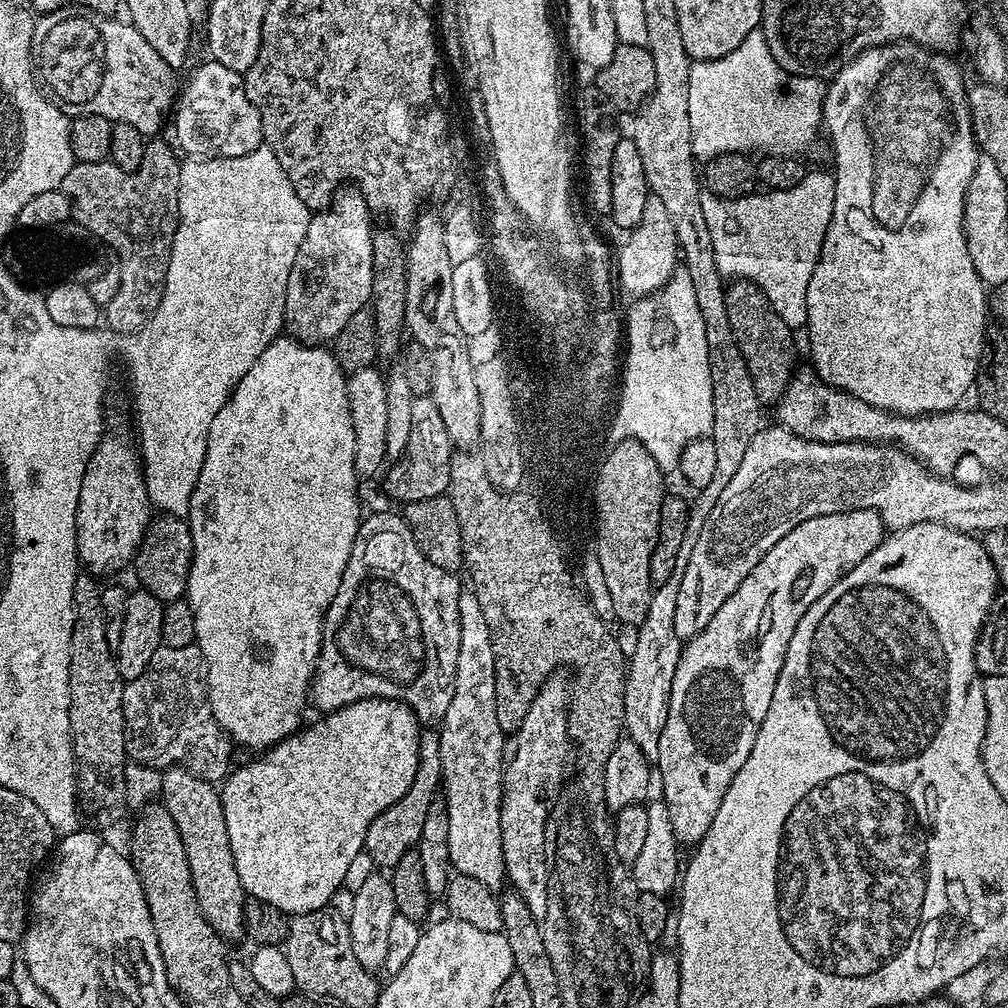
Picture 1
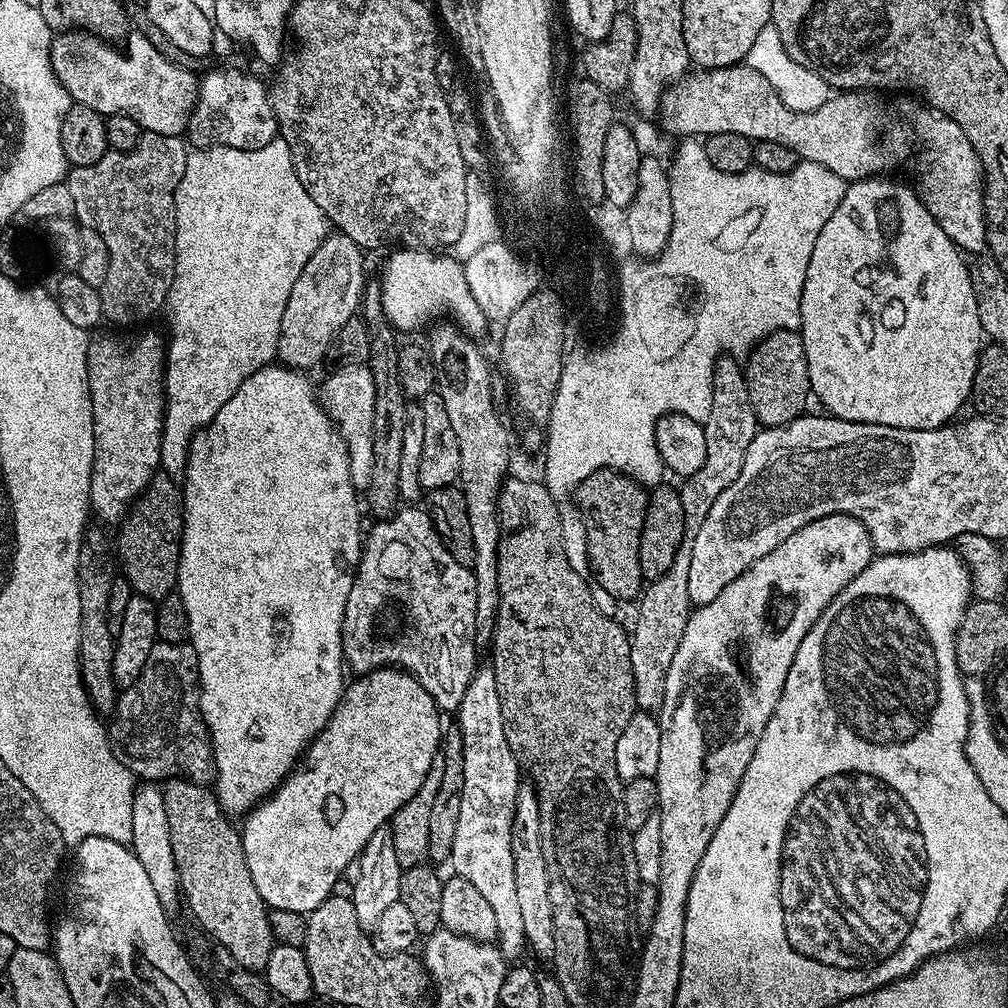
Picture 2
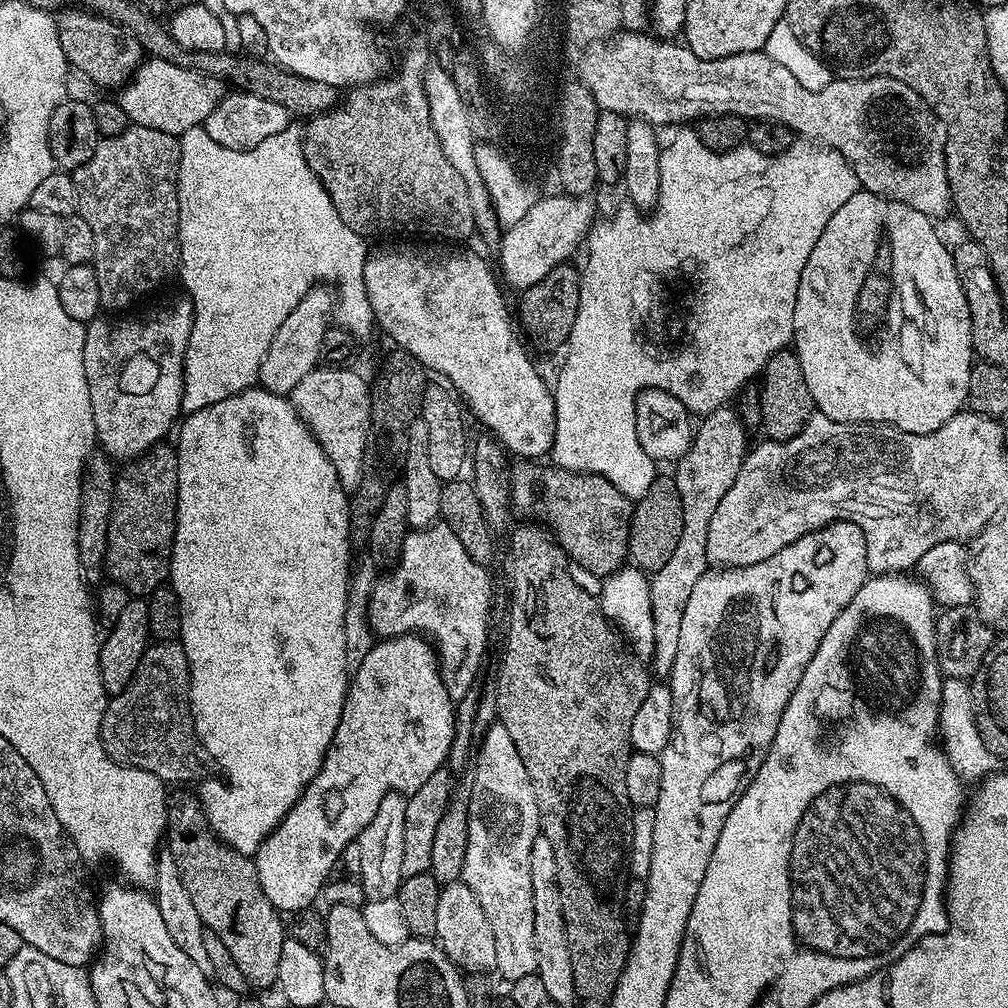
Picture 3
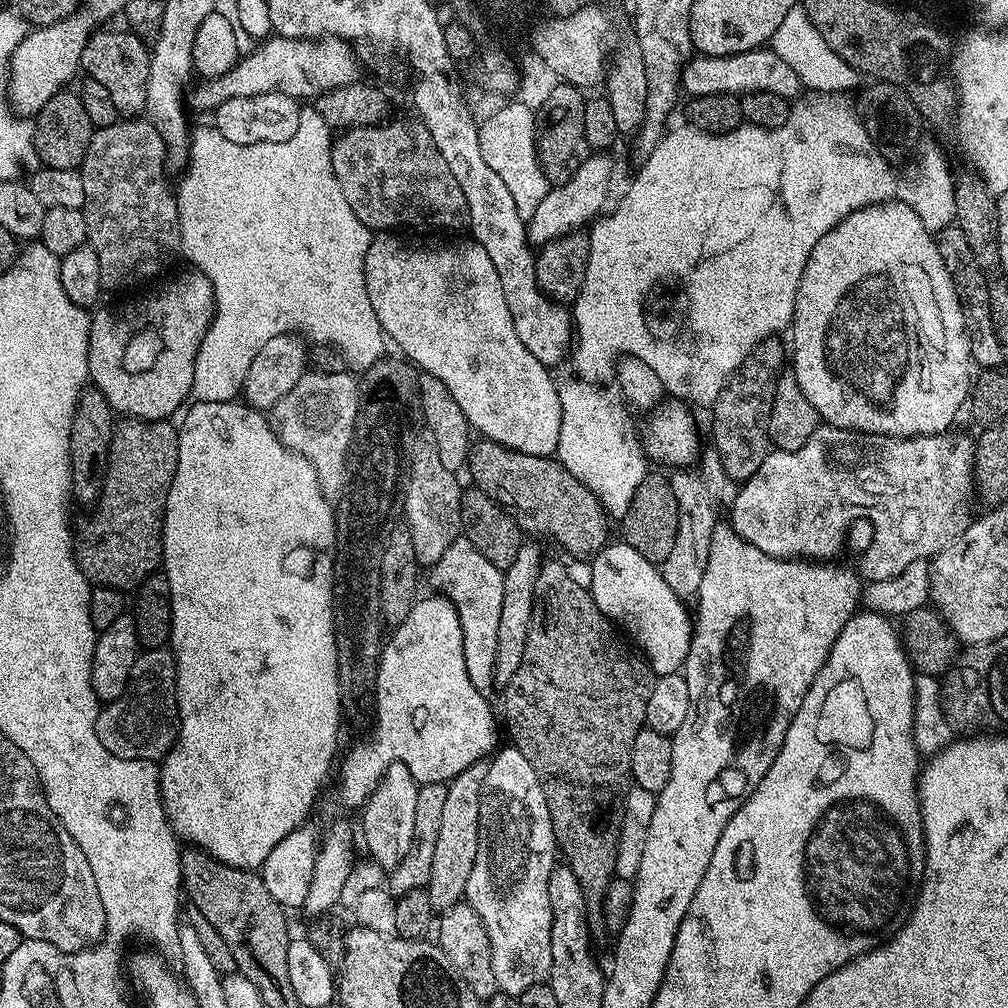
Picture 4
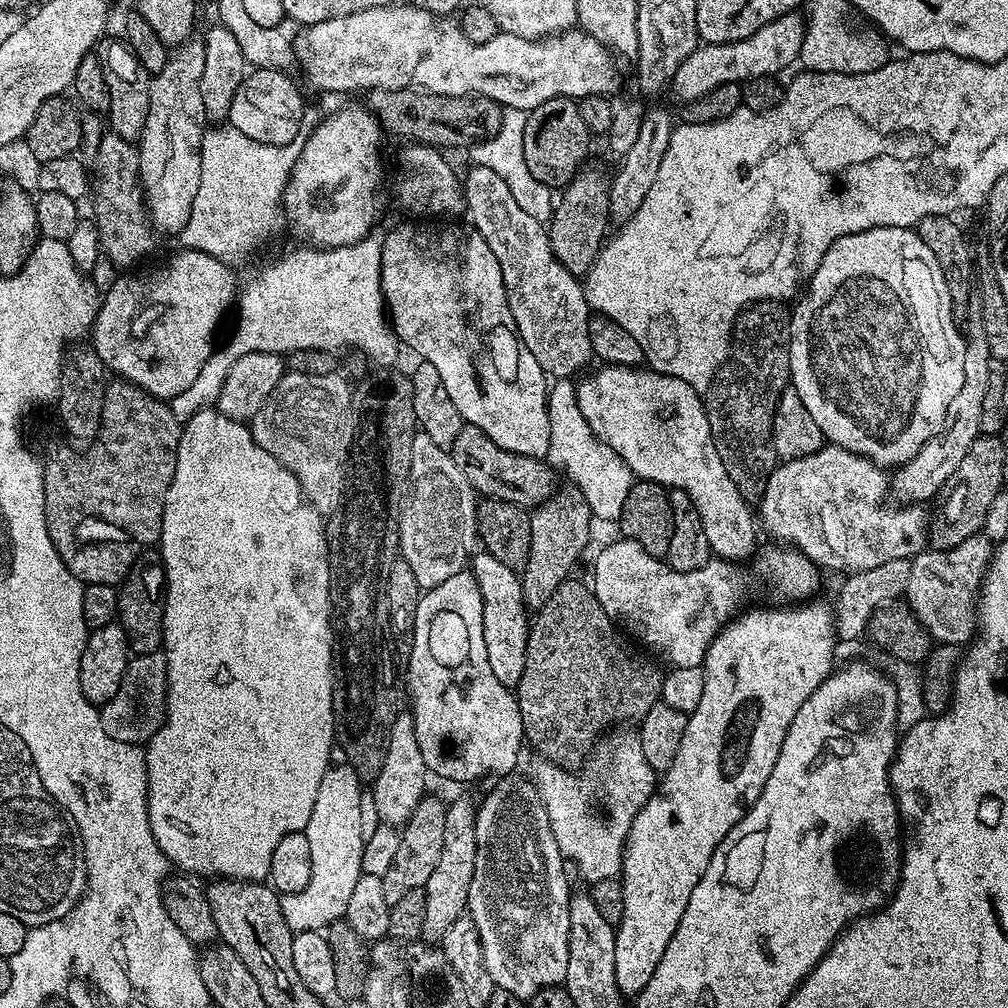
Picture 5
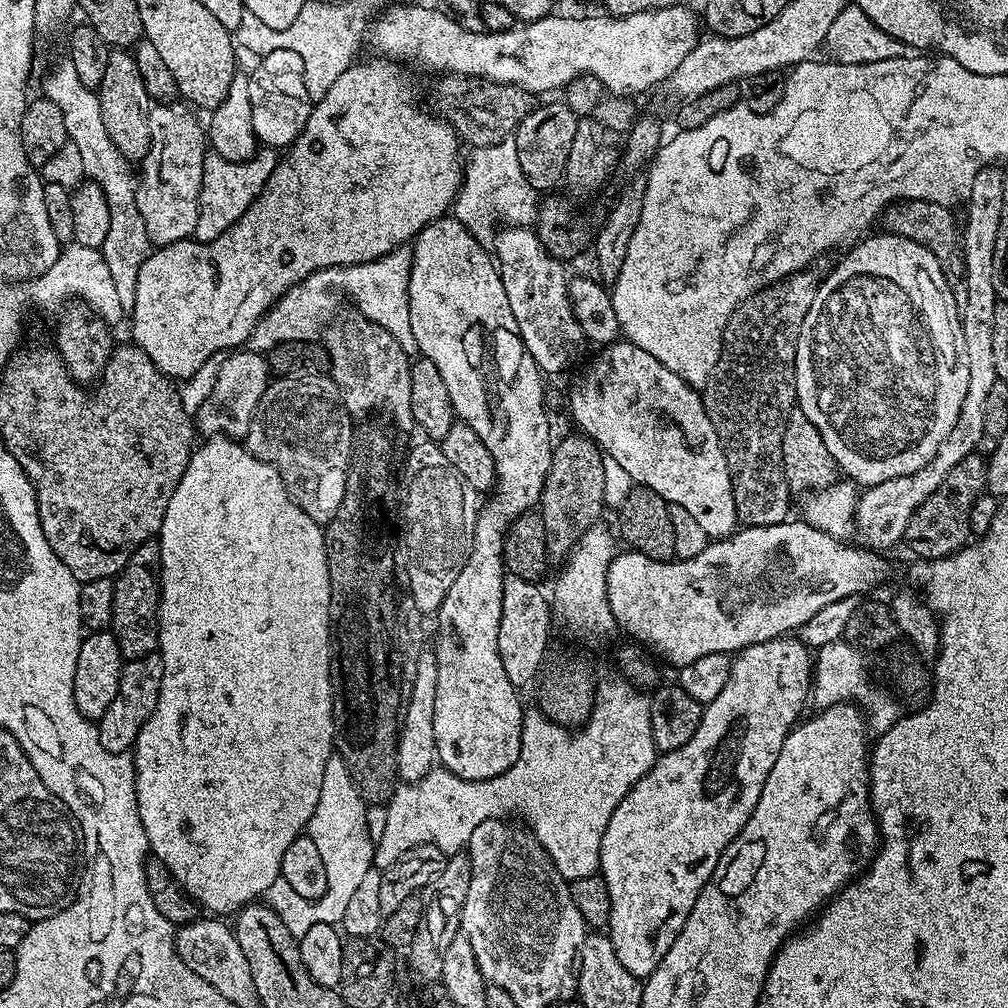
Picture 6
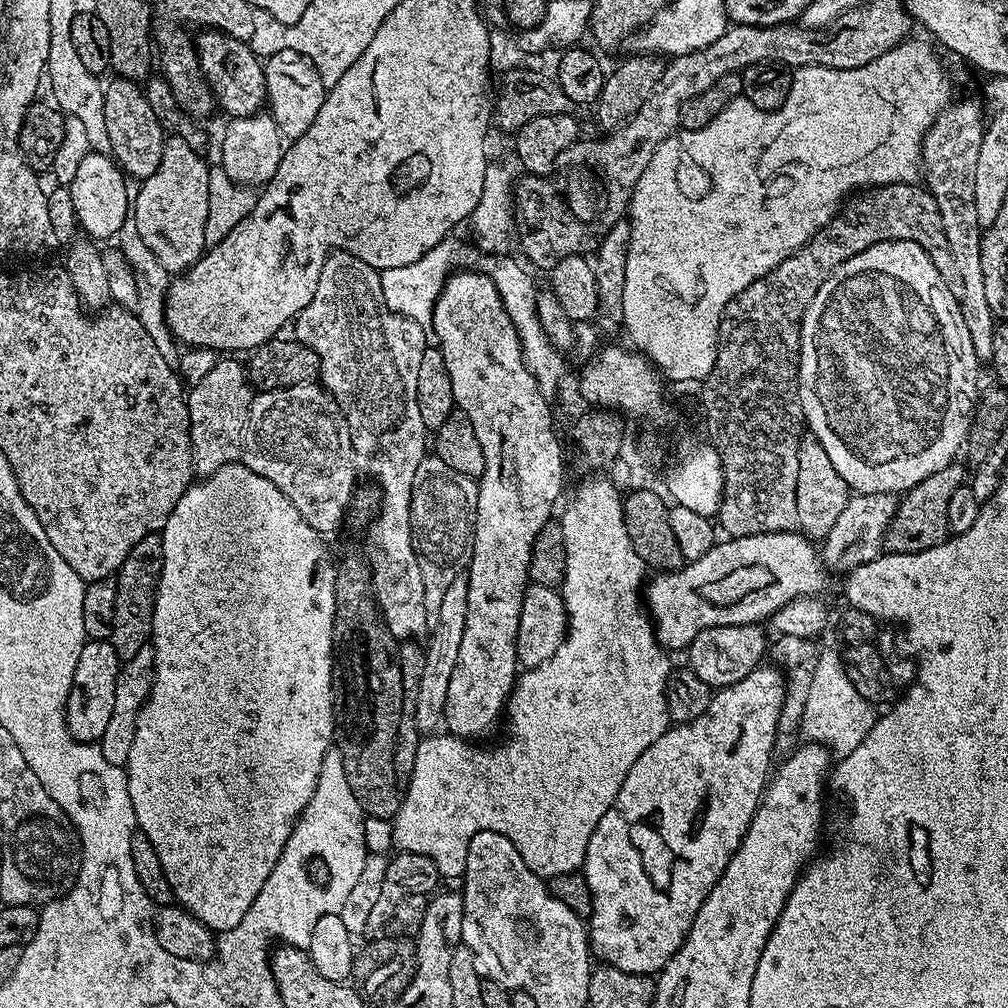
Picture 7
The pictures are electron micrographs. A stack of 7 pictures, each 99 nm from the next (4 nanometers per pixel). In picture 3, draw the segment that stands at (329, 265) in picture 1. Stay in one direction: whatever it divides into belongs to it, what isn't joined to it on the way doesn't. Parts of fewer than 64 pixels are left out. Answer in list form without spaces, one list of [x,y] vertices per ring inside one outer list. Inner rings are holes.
[[[327,287],[309,288],[302,302],[298,302],[298,306],[294,306],[294,310],[286,314],[286,322],[278,326],[278,334],[274,334],[274,342],[270,342],[270,350],[266,350],[262,358],[259,387],[279,396],[288,396],[294,390],[294,386],[298,386],[298,382],[302,382],[302,378],[306,378],[306,374],[310,374],[321,363],[322,338],[330,326],[330,317],[334,312],[333,293],[331,296],[324,288]]]

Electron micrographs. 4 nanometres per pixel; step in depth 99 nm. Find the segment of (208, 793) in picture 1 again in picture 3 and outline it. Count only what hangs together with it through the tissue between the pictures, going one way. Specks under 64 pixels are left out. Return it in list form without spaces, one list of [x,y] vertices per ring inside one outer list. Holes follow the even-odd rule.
[[[180,792],[169,799],[166,851],[174,858],[178,874],[182,874],[182,883],[186,885],[190,899],[198,910],[198,918],[202,918],[207,931],[218,934],[218,938],[226,942],[226,950],[230,950],[234,962],[238,962],[238,970],[246,974],[249,985],[253,989],[273,987],[278,978],[278,958],[282,958],[282,942],[286,938],[285,921],[262,890],[255,859],[234,850],[216,837],[216,832],[208,824],[204,808],[200,805],[199,795],[192,793],[191,796],[188,792]]]

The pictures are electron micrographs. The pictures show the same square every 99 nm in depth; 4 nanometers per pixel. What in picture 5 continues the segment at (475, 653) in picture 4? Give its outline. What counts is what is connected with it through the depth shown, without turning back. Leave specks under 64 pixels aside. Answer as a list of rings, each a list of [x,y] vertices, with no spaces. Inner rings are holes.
[[[483,550],[473,555],[470,568],[480,587],[480,597],[484,599],[484,637],[490,670],[494,670],[498,682],[515,686],[522,678],[522,666],[526,666],[530,627],[530,612],[525,605],[521,577],[510,566],[502,566],[498,558]]]

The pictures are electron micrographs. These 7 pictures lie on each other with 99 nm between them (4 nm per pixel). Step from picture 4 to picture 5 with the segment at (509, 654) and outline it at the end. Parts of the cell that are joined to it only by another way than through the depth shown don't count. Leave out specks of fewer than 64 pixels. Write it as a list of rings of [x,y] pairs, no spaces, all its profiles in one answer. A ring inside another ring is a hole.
[[[568,484],[559,487],[550,499],[533,509],[531,518],[530,555],[520,577],[525,605],[538,610],[550,598],[550,594],[569,576],[590,542],[594,517],[585,496]]]

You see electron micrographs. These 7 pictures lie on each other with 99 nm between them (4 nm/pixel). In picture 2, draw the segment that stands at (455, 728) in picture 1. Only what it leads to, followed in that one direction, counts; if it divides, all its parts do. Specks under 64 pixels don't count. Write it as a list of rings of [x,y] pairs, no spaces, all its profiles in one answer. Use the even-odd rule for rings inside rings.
[[[490,666],[477,667],[466,686],[466,694],[454,713],[454,720],[461,730],[463,773],[461,814],[455,831],[451,871],[466,878],[477,890],[482,890],[486,902],[494,910],[498,926],[496,940],[505,961],[516,962],[526,952],[528,939],[522,930],[522,913],[518,893],[514,890],[514,850],[512,827],[518,790],[522,783],[522,765],[506,742],[502,726],[502,706],[494,670]]]

